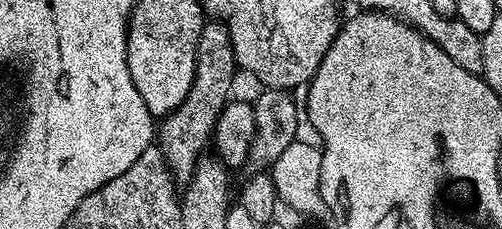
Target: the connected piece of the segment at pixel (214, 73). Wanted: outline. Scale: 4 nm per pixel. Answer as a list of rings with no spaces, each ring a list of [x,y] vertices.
[[[210,19],[199,34],[195,78],[191,82],[191,90],[181,107],[172,116],[164,117],[155,132],[156,143],[167,162],[169,173],[178,185],[188,184],[198,160],[210,147],[217,115],[225,109],[234,95],[233,83],[237,80],[237,74],[239,75],[239,67],[232,50],[228,26],[220,20]]]

